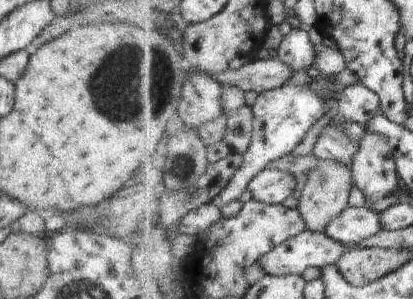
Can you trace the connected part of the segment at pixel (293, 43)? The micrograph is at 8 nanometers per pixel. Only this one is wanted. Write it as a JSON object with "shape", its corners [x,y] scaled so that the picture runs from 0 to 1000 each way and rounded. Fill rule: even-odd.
{"shape":[[[726,90],[695,97],[671,181],[697,221],[707,221],[712,241],[738,234],[755,244],[763,241],[760,207],[772,171],[748,104]]]}

